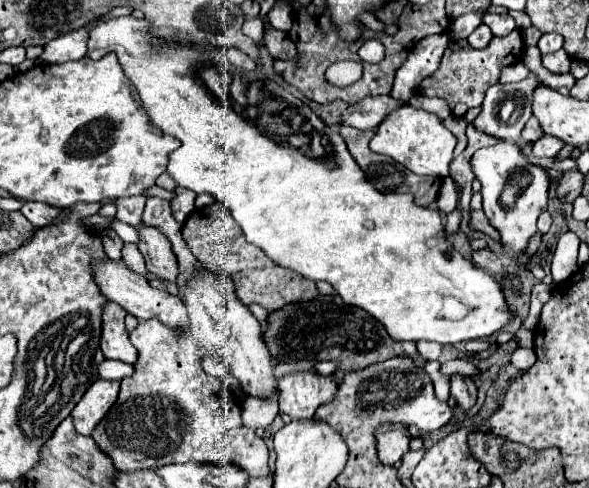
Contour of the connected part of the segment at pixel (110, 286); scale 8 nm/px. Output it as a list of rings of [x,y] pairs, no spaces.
[[[102,261],[94,267],[94,277],[96,277],[96,283],[100,285],[102,289],[102,295],[108,299],[108,301],[114,301],[118,303],[120,307],[124,307],[128,313],[132,313],[138,321],[146,321],[146,319],[158,319],[162,321],[164,325],[172,327],[172,329],[186,329],[186,319],[188,319],[188,311],[186,311],[186,305],[184,305],[184,299],[182,295],[170,295],[168,291],[162,291],[162,289],[154,289],[148,285],[148,279],[130,271],[124,261]]]

